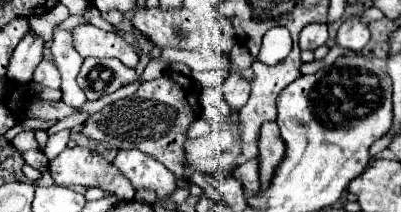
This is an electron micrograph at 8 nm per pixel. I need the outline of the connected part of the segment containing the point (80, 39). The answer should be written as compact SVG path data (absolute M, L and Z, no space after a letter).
M92 24L78 26L74 32L74 44L82 58L118 58L124 66L136 68L138 54L116 32L104 32Z

